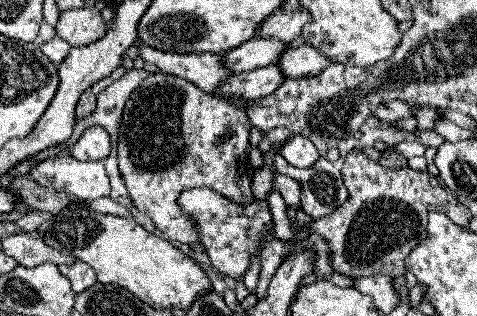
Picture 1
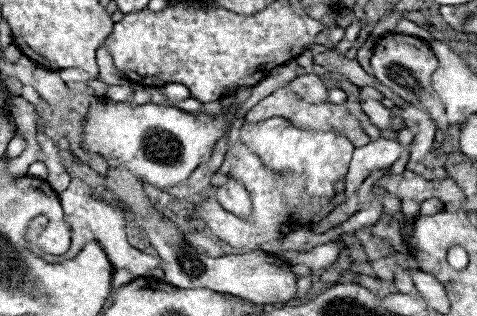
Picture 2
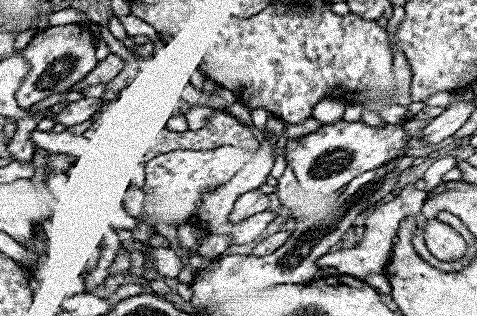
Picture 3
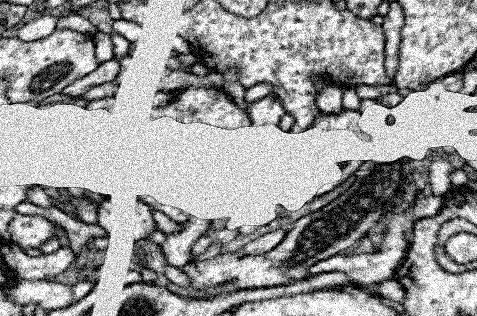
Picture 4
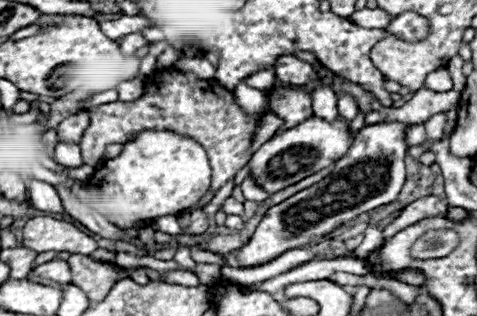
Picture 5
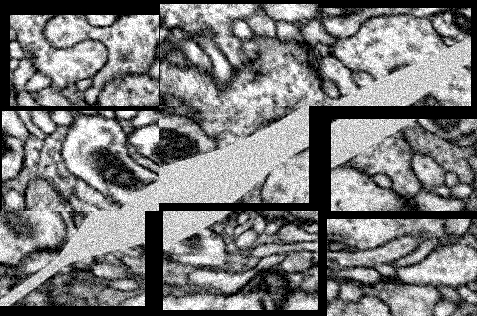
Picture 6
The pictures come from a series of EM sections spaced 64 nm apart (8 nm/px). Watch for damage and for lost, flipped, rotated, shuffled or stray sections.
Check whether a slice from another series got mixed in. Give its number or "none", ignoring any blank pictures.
1

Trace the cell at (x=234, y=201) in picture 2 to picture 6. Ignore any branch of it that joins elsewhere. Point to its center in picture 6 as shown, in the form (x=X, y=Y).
(x=286, y=233)

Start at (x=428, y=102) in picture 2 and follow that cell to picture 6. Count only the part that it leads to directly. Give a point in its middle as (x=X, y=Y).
(x=402, y=52)

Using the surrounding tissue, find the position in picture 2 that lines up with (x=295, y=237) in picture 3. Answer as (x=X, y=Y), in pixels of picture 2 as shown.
(x=188, y=238)

